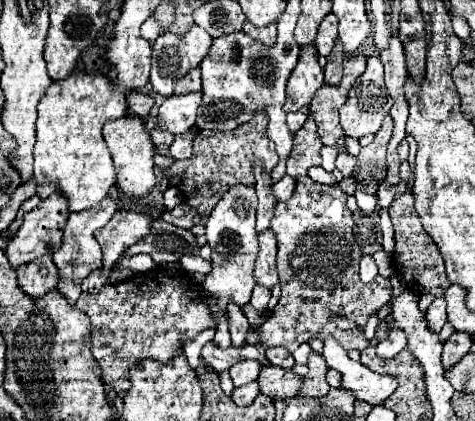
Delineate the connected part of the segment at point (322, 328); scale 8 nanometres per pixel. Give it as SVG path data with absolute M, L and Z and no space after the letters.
M308 118L306 124L294 134L294 148L286 162L288 174L298 174L296 190L290 200L276 204L274 218L270 220L270 230L278 240L276 264L282 296L266 322L256 328L256 332L264 348L282 346L290 354L312 336L318 336L320 340L332 336L346 350L362 350L368 346L366 338L362 336L362 326L370 314L378 312L390 302L392 294L388 278L378 276L372 284L362 284L358 278L358 260L362 254L352 236L354 220L352 212L346 208L346 194L340 190L340 186L324 186L304 178L308 168L320 166L320 148L322 140L318 136L316 124Z

